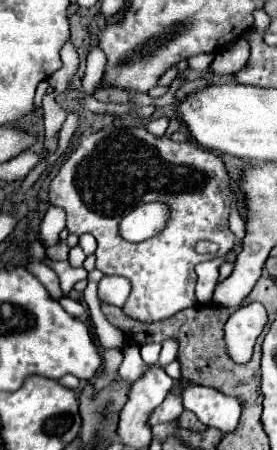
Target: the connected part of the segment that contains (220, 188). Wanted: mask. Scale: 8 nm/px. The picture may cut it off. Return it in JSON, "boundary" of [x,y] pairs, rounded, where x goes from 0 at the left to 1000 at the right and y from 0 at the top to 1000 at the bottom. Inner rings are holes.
{"boundary":[[[390,278],[354,296],[296,304],[282,331],[224,367],[209,389],[181,407],[181,456],[209,456],[238,469],[238,509],[267,522],[325,518],[354,536],[347,553],[347,598],[375,611],[448,611],[477,624],[477,651],[448,678],[448,696],[505,718],[563,718],[621,704],[628,696],[708,678],[704,638],[711,611],[700,593],[729,580],[765,576],[765,567],[715,567],[700,544],[715,536],[773,536],[794,544],[773,571],[801,571],[852,544],[838,513],[823,509],[830,473],[830,402],[809,362],[780,340],[715,327],[708,318],[628,318],[599,304],[549,304],[520,282],[419,282]],[[585,447],[621,460],[614,500],[578,527],[469,540],[433,522],[440,482],[491,456]]]}

